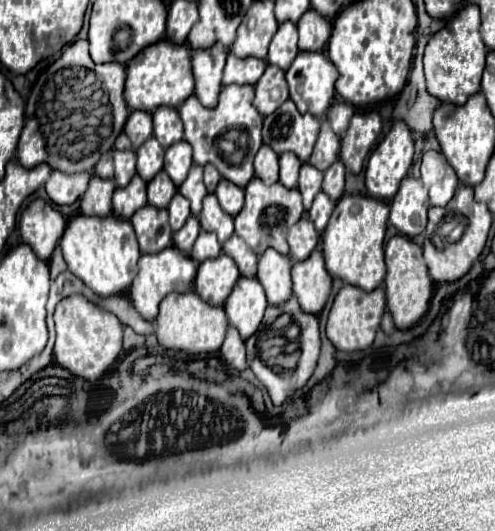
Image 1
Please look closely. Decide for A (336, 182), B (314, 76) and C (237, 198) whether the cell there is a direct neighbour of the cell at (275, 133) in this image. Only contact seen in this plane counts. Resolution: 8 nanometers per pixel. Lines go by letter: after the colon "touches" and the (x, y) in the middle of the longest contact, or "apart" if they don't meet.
A: apart
B: touches (303, 113)
C: apart

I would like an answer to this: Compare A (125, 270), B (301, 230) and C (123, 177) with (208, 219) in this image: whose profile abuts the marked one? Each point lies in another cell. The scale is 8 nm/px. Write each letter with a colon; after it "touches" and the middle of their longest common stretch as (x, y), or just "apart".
A: apart
B: apart
C: apart

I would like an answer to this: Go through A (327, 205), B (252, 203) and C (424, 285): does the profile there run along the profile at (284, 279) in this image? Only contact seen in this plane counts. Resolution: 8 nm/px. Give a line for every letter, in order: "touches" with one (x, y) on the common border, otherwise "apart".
A: apart
B: touches (276, 251)
C: apart

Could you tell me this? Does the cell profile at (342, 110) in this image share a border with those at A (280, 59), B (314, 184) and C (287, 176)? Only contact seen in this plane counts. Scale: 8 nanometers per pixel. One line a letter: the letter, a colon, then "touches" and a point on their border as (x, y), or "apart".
A: apart
B: apart
C: apart

